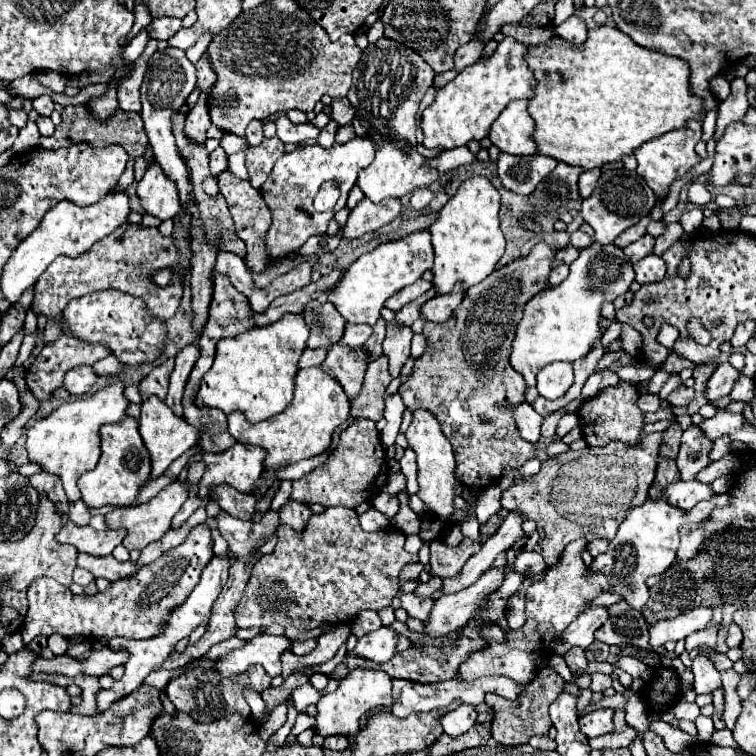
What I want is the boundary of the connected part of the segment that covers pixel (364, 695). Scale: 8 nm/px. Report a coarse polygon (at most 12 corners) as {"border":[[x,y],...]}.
{"border":[[353,670],[317,702],[321,736],[353,734],[391,706],[391,676]]}

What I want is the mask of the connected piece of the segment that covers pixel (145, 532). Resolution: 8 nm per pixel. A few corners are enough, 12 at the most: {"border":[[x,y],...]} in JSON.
{"border":[[205,462],[185,482],[165,486],[145,504],[115,508],[109,528],[127,528],[123,546],[143,550],[171,528]]}

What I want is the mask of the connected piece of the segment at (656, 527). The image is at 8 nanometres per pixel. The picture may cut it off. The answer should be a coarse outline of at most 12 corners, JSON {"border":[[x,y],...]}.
{"border":[[647,498],[591,568],[635,610],[675,560],[683,510]]}

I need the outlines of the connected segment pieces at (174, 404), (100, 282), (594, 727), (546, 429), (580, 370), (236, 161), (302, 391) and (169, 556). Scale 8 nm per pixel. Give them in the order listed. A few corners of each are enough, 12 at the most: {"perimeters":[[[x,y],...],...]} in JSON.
{"perimeters":[[[187,344],[175,358],[167,406],[181,414],[183,388],[197,360],[199,346]],[[127,222],[79,258],[55,258],[31,308],[61,326],[63,306],[95,290],[141,298],[175,316],[183,280],[173,236]],[[599,708],[579,718],[587,738],[613,730],[613,710]],[[551,412],[543,418],[541,434],[555,438],[563,412]],[[597,342],[585,360],[573,362],[575,382],[563,400],[577,400],[585,380],[595,372],[603,358]],[[245,148],[229,158],[229,168],[237,178],[249,178],[245,168]],[[325,368],[297,372],[291,406],[259,424],[229,414],[237,442],[273,472],[323,454],[349,420]],[[207,524],[111,590],[27,590],[23,640],[155,638],[213,558]]]}

